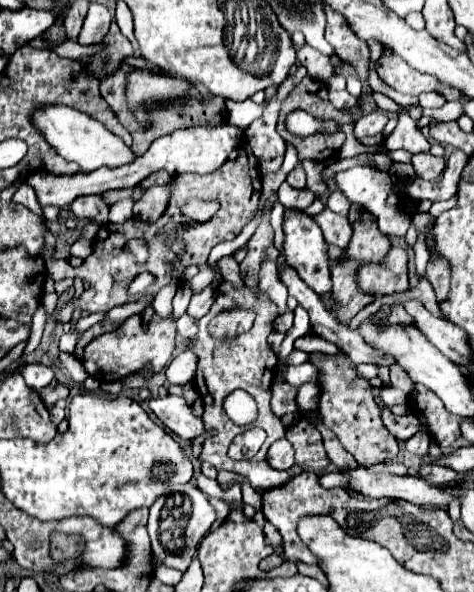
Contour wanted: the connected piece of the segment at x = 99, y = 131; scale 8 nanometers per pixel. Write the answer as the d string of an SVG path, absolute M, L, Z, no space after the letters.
M48 105L48 107L38 109L34 113L32 121L38 127L38 131L42 131L46 141L58 151L60 157L64 157L66 161L72 161L80 167L78 173L92 173L100 167L112 169L112 167L132 163L136 159L132 147L128 147L118 135L110 133L98 119L92 119L82 111L76 111L76 109L70 109L64 105Z

